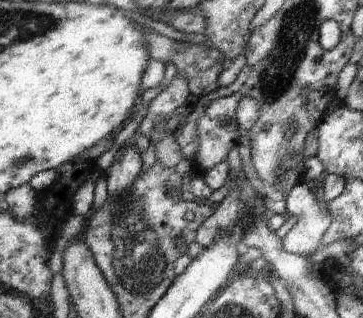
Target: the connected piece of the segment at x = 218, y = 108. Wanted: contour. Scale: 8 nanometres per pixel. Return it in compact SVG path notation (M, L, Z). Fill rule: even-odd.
M234 93L207 106L198 123L200 148L192 162L199 174L218 166L220 162L227 162L230 151L237 148L238 138L243 136L237 119L243 98L242 93Z

